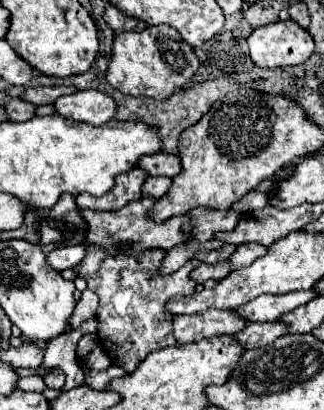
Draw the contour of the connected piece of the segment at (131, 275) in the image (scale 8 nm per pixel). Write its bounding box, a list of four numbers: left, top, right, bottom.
[76,244,198,372]

